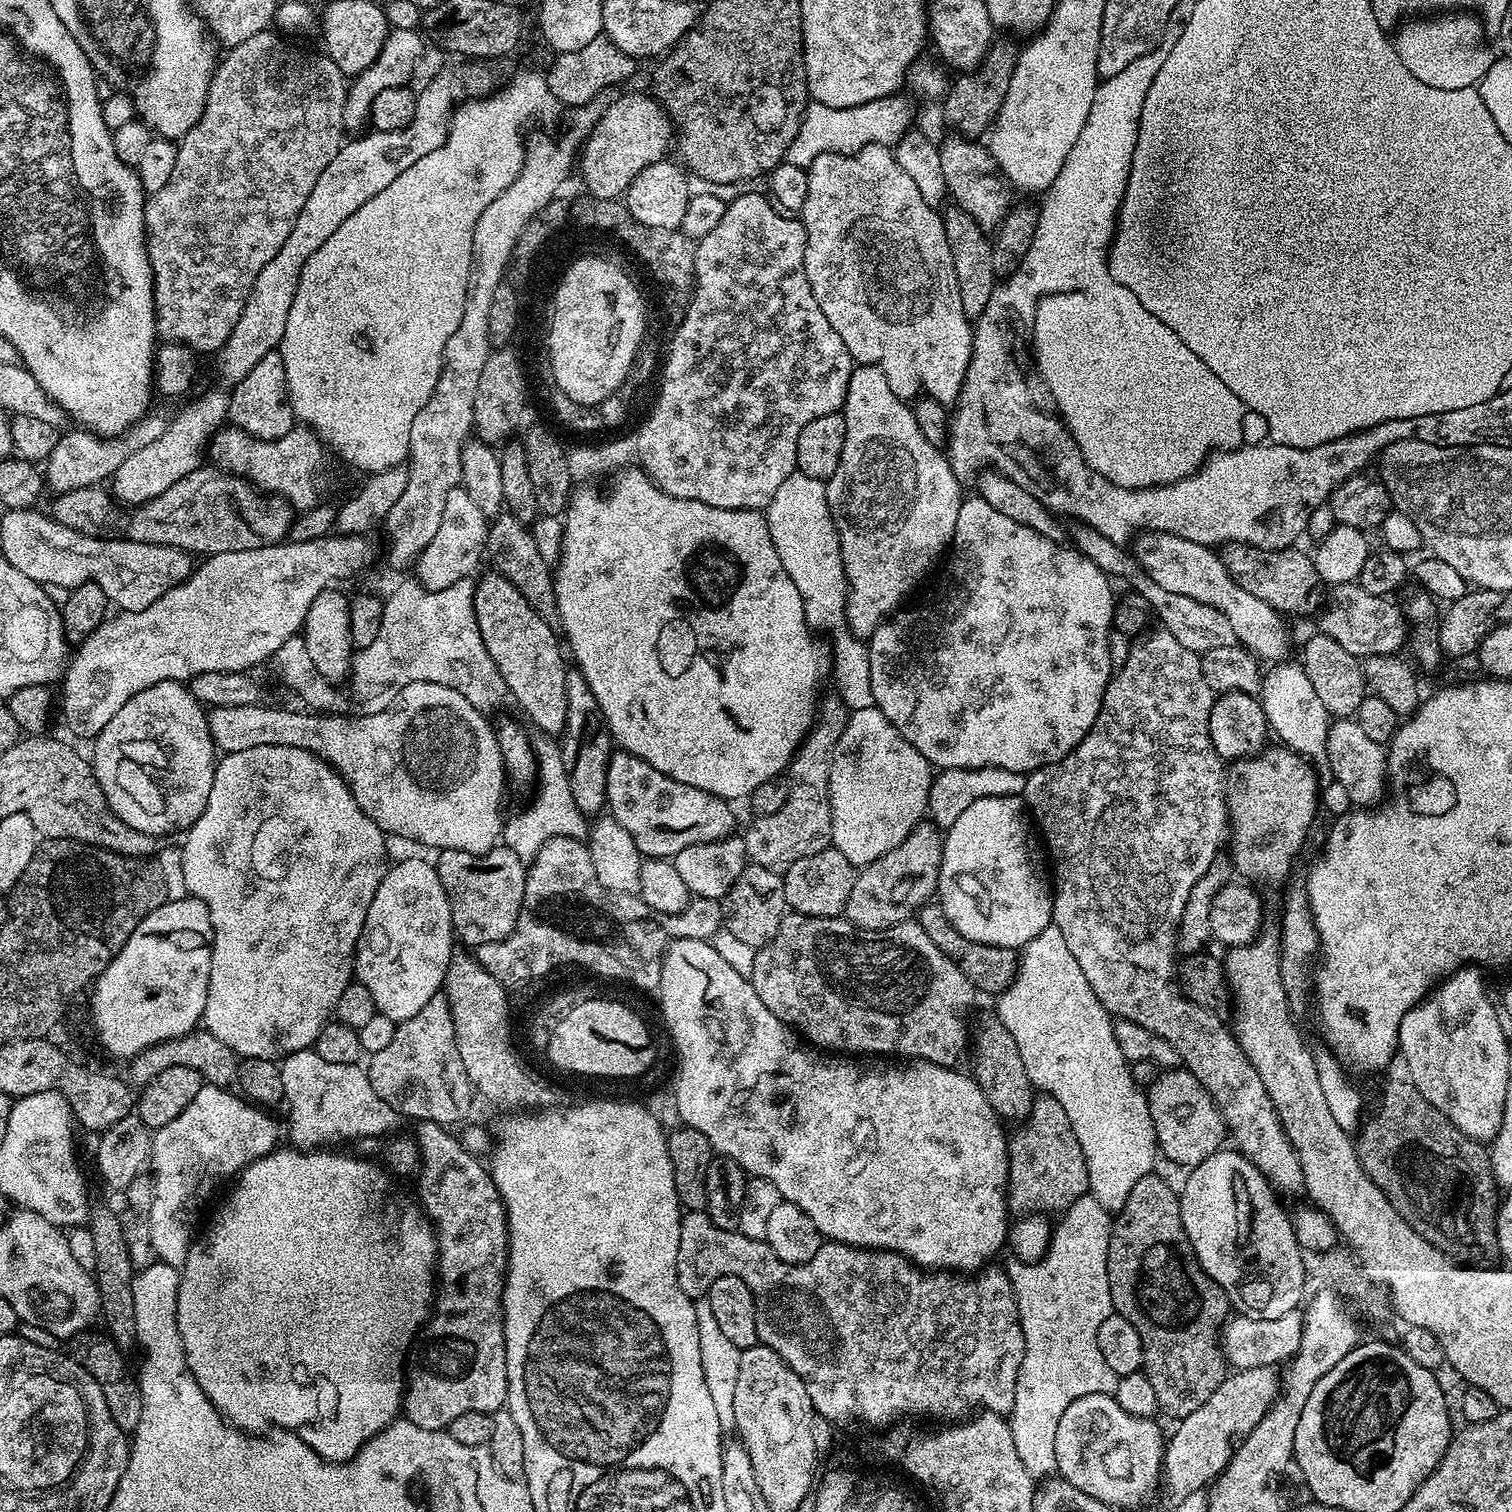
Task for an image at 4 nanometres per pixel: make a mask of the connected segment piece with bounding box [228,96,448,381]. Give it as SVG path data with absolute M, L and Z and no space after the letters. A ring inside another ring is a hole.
M419 96L410 124L380 131L384 132L374 132L341 145L338 154L322 170L317 185L299 212L294 229L282 244L282 249L259 272L246 304L248 310L245 310L244 316L244 358L240 360L240 354L228 354L228 378L237 378L240 381L266 353L279 347L285 334L286 320L296 296L301 271L305 262L326 242L326 238L330 238L338 226L374 194L381 193L390 186L398 174L442 146L448 133L444 127L436 132L436 120L432 120L432 112L424 108L424 100ZM432 132L436 132L436 140L432 140Z

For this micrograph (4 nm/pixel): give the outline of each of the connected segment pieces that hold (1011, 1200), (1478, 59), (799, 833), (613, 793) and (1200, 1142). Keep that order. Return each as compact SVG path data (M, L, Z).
M1037 1095L1031 1101L1030 1111L1024 1122L1006 1140L1006 1199L1009 1209L1013 1213L1020 1212L1016 1214L1032 1214L1037 1210L1044 1210L1040 1208L1064 1210L1088 1192L1088 1171L1082 1158L1082 1146L1078 1146L1078 1138L1070 1126L1070 1120L1066 1118L1066 1112L1052 1096Z
M1452 10L1452 20L1443 14L1437 14L1433 20L1416 20L1408 22L1408 32L1404 40L1394 40L1400 57L1414 75L1422 78L1438 90L1462 90L1474 88L1491 69L1488 60L1488 48L1480 44L1480 28L1472 20L1464 20L1464 10Z
M831 694L819 701L818 715L814 723L808 729L807 736L796 745L791 760L788 761L786 769L787 796L780 810L769 816L756 816L753 824L749 826L748 833L743 833L744 851L747 859L753 864L761 864L767 868L777 870L787 869L788 865L798 862L798 858L806 858L810 854L818 854L818 850L829 847L832 844L832 811L828 805L828 775L832 762L832 751L848 725L850 709L839 695Z
M623 750L613 751L612 760L608 763L608 802L610 814L632 835L638 850L648 858L675 858L686 846L694 846L702 842L722 840L733 835L736 816L732 813L733 805L727 800L710 794L706 790L698 790L694 786L686 786L686 782L678 782L650 766L637 756Z
M1179 1071L1162 1073L1146 1088L1146 1099L1150 1118L1154 1122L1156 1143L1163 1159L1165 1156L1176 1164L1195 1166L1218 1151L1220 1139L1226 1136L1226 1125L1202 1082L1198 1082L1190 1071Z

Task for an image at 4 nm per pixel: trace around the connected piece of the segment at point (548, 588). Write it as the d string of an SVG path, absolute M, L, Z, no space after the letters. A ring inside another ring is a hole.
M501 511L488 525L486 556L487 559L492 559L491 567L516 587L518 594L522 594L522 598L530 602L530 606L549 626L555 629L560 628L554 576L550 571L550 564L544 561L538 552L529 525L524 524L511 512Z

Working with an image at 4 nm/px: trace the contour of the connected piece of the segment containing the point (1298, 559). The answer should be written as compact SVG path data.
M1236 542L1225 549L1224 560L1229 574L1242 590L1254 594L1254 598L1266 602L1275 612L1287 614L1298 611L1318 585L1313 557L1292 551L1296 550L1291 547L1269 550L1248 542Z

